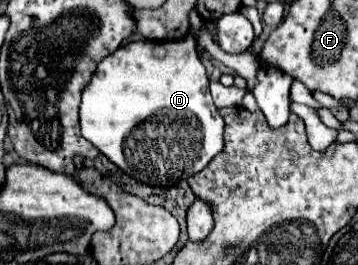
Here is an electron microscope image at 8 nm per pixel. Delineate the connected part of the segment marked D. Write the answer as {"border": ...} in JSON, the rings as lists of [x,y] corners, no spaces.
{"border":[[[192,35],[180,41],[138,39],[118,47],[112,55],[102,59],[92,81],[82,93],[80,127],[82,137],[98,147],[98,151],[124,173],[160,187],[176,185],[180,179],[202,171],[224,147],[224,121],[210,97],[208,75],[198,57]]]}

